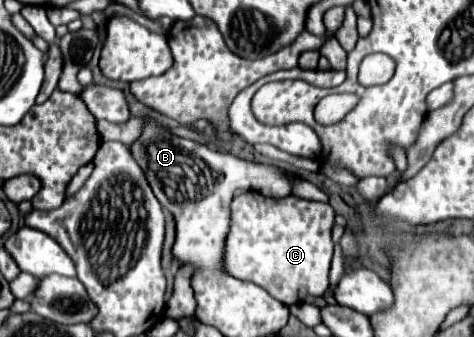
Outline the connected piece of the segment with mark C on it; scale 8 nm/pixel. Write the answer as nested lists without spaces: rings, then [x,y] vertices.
[[[244,191],[230,203],[230,233],[224,245],[224,271],[236,279],[252,281],[266,289],[284,305],[304,303],[306,297],[322,297],[328,289],[328,271],[334,243],[330,231],[334,225],[334,209],[328,203],[306,201],[294,195],[284,199],[262,197],[258,191]]]

